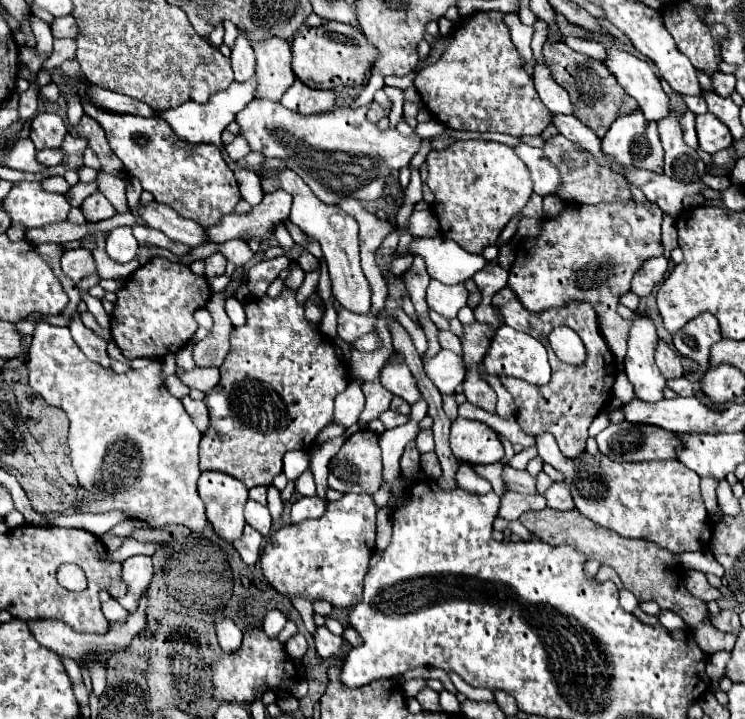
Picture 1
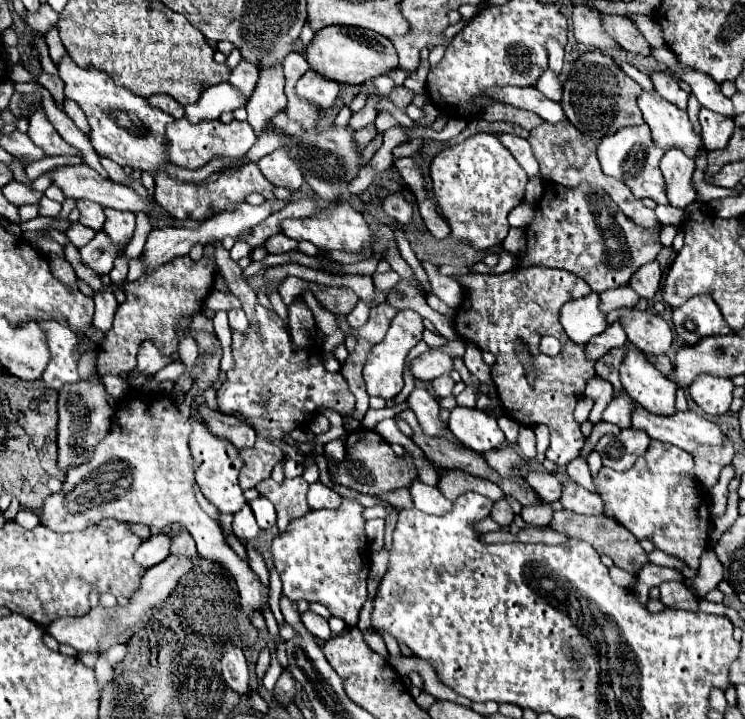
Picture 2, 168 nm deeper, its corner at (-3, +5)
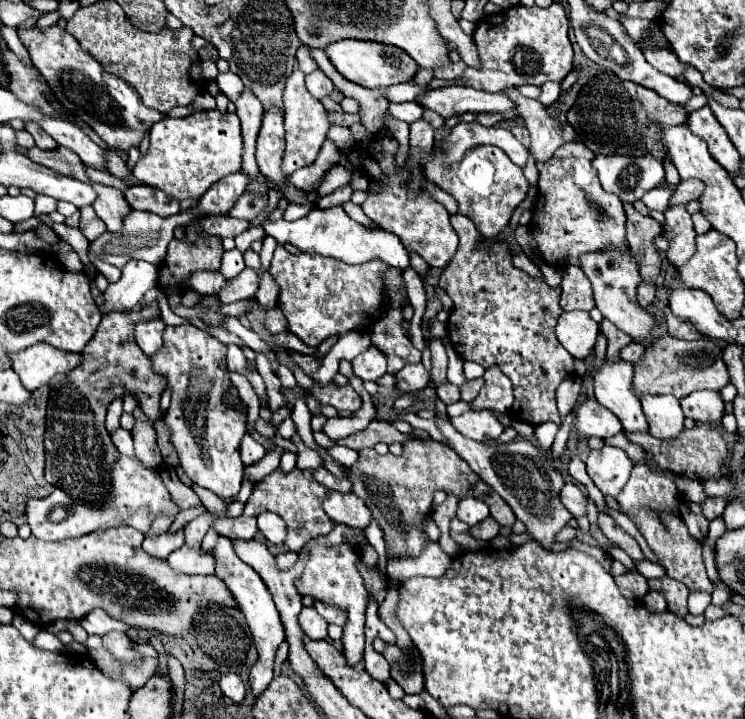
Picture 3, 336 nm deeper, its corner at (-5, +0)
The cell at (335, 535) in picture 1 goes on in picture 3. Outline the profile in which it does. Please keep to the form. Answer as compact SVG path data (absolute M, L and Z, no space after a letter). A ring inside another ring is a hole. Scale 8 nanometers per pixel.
M341 542L333 546L319 546L319 544L309 544L309 556L303 568L301 578L297 580L297 590L301 596L313 596L315 600L321 600L331 606L339 606L341 610L347 612L347 622L343 626L343 654L347 656L347 662L353 666L363 658L363 648L365 648L365 608L367 608L367 588L365 580L359 572L359 552L355 546Z

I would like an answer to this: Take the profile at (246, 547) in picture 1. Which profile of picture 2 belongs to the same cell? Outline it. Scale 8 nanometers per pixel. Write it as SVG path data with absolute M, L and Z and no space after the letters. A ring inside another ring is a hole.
M245 505L241 511L235 513L235 519L233 519L233 531L237 537L241 539L255 539L257 533L259 533L259 527L255 523L255 517L253 517L253 511L249 505Z

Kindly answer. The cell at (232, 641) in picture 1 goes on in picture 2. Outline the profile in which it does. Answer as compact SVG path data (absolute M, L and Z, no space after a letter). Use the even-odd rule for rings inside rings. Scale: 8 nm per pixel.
M229 647L221 659L223 667L223 679L225 683L239 695L247 693L249 689L249 671L243 657L243 651L239 647Z

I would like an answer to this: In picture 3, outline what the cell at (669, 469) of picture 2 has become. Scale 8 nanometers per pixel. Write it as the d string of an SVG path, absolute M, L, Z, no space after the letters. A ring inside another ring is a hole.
M645 452L645 462L635 464L629 482L617 496L617 502L619 510L633 520L637 530L647 540L649 548L657 554L659 562L667 570L667 576L683 582L689 590L713 590L703 564L703 544L689 534L687 524L681 518L681 498L675 486L675 472L661 468L653 460L653 454Z

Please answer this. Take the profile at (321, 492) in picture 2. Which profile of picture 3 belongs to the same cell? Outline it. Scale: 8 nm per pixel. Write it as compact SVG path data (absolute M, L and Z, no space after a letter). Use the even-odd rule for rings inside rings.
M329 490L327 496L323 498L323 510L327 510L327 516L333 522L341 522L347 526L365 528L371 520L369 508L355 494L341 494L341 492Z

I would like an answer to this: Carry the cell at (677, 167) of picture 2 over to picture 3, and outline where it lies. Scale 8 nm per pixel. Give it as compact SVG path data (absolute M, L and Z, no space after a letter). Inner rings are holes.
M685 204L671 206L671 210L665 210L665 236L669 238L671 246L667 250L667 258L673 266L681 266L681 262L695 252L695 230L691 216L685 208Z

